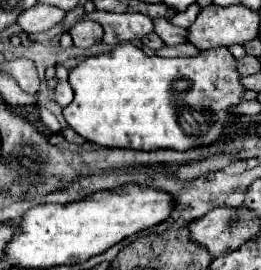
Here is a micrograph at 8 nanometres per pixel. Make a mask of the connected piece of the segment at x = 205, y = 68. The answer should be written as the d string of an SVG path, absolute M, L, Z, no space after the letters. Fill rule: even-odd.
M118 45L110 53L86 57L70 71L70 85L74 89L74 101L64 109L66 123L82 135L86 141L92 141L100 147L120 147L120 149L142 149L142 151L156 151L156 149L176 149L186 151L192 147L210 145L222 135L224 123L230 123L234 117L228 113L228 107L238 105L244 93L240 85L240 73L236 71L236 59L230 55L226 47L220 49L206 49L200 51L196 57L176 57L176 59L162 59L156 55L146 55L136 45ZM186 107L203 107L214 117L214 123L200 135L184 133L180 127L180 111Z

